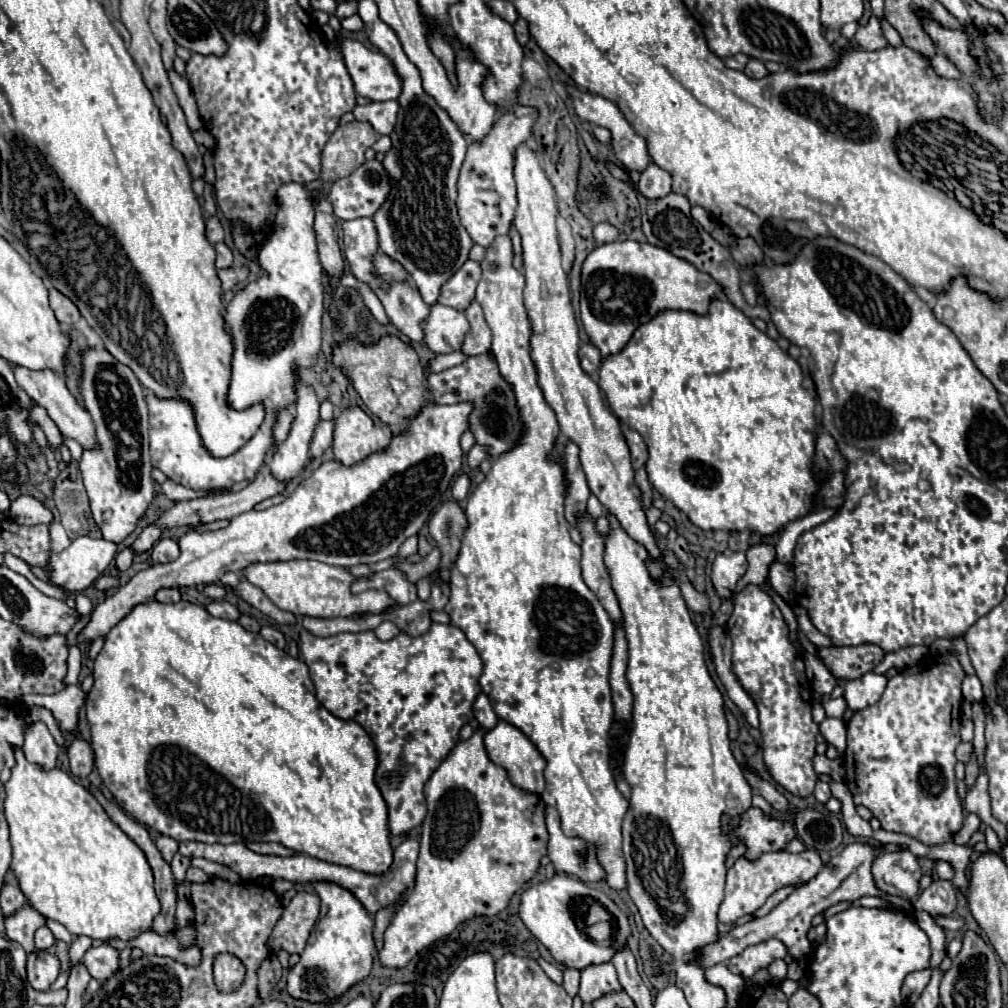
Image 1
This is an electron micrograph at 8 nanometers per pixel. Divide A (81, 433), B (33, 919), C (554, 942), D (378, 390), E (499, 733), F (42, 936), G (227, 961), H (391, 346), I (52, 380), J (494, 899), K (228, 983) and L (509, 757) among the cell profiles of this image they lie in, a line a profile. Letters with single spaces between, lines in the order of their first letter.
A I
B
C
D H
E L
F
G K
J

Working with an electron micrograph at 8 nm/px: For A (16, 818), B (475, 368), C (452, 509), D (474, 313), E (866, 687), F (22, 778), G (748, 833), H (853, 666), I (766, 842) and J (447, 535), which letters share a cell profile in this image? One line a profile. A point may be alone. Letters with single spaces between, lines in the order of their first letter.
A F
B
C J
D
E
G I
H

